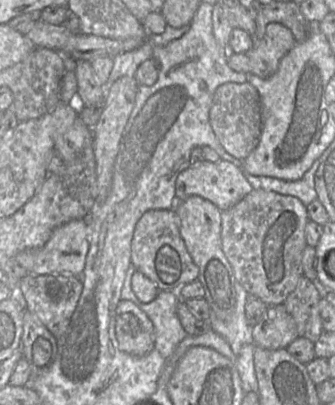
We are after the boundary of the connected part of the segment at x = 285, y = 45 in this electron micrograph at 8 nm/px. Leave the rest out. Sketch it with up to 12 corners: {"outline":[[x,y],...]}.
{"outline":[[270,23],[247,53],[250,74],[267,79],[295,46],[289,28]]}

